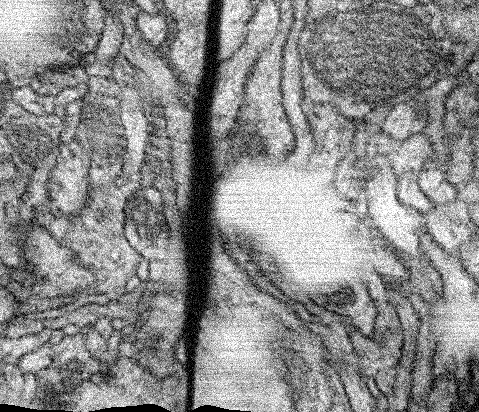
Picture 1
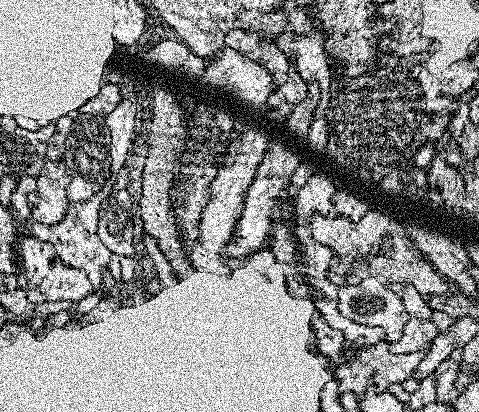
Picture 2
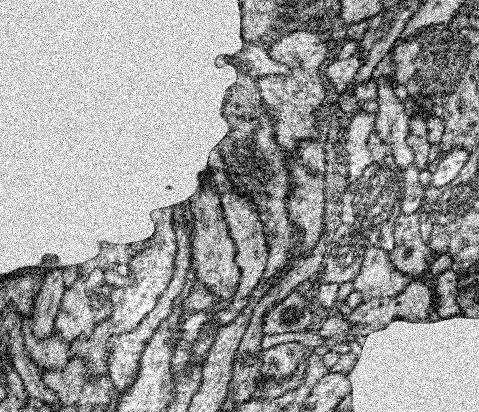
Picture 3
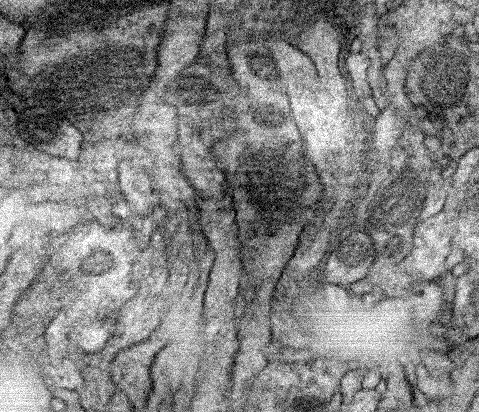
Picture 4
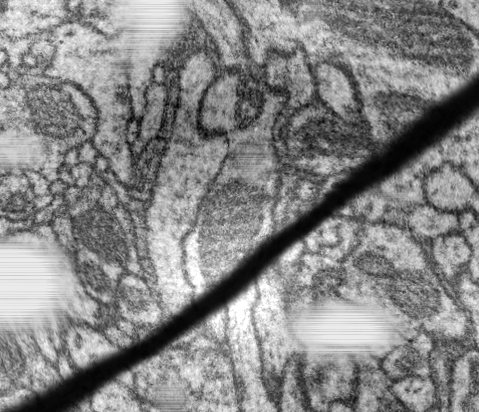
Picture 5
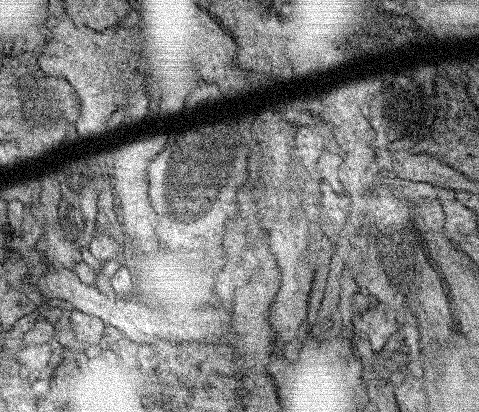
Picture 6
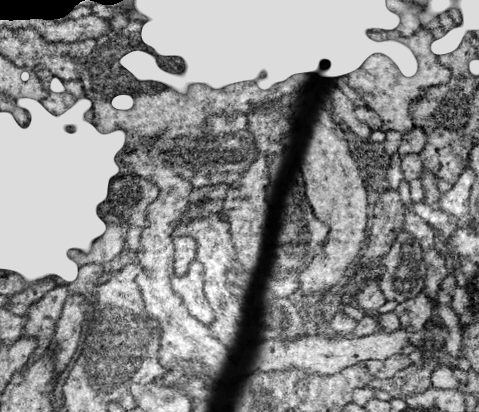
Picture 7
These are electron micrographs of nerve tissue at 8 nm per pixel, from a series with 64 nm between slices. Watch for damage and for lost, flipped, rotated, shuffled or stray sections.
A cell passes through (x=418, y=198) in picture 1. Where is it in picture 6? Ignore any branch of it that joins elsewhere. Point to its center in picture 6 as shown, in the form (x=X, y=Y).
(x=429, y=215)

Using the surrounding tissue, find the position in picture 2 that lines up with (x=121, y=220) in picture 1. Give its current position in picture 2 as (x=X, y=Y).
(x=95, y=220)

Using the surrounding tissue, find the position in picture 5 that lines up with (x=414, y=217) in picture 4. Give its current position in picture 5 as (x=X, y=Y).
(x=77, y=238)

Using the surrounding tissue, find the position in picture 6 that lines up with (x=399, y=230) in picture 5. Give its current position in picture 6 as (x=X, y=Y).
(x=383, y=197)

